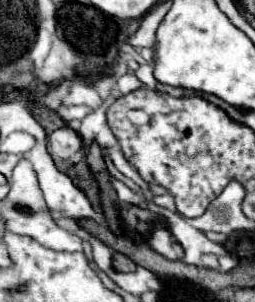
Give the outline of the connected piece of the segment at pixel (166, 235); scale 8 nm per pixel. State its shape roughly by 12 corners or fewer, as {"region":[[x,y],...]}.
{"region":[[164,226],[150,232],[148,244],[168,260],[182,260],[184,250]]}

